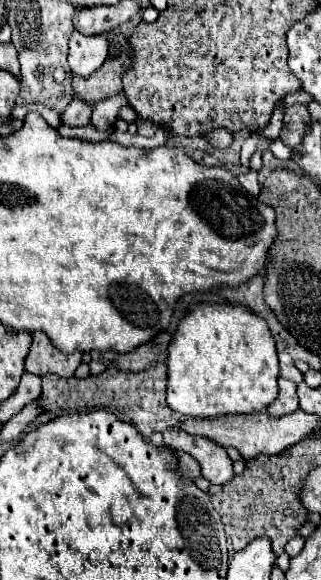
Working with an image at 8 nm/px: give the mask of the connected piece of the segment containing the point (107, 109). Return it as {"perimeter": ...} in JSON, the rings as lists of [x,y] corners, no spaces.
{"perimeter":[[[117,94],[111,98],[105,98],[101,102],[97,102],[93,106],[93,114],[91,114],[91,126],[95,130],[115,130],[115,120],[117,120],[117,112],[121,106],[127,104],[125,94]]]}

